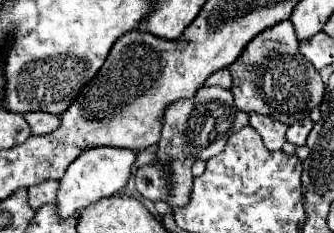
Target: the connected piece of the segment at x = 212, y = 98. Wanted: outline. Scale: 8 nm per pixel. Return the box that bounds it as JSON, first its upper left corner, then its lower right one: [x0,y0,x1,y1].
[157,87,249,207]

